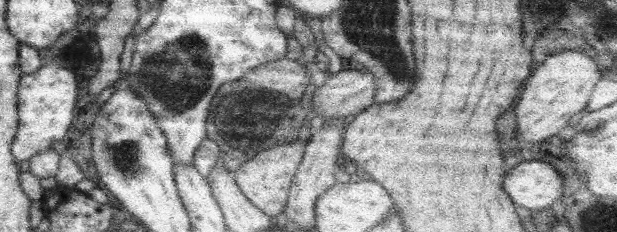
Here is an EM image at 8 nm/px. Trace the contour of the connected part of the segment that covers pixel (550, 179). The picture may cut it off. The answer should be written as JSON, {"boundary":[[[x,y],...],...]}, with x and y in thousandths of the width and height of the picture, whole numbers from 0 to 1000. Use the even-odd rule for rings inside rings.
{"boundary":[[[848,694],[818,746],[815,815],[835,892],[870,918],[877,901],[906,901],[906,858],[912,841],[912,754],[887,694]]]}

